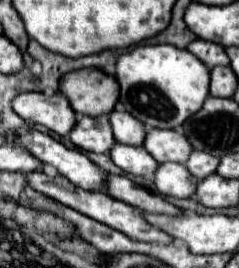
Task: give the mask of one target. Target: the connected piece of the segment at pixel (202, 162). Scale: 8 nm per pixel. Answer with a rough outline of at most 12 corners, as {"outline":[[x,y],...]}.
{"outline":[[194,150],[186,168],[204,180],[216,172],[220,158]]}

